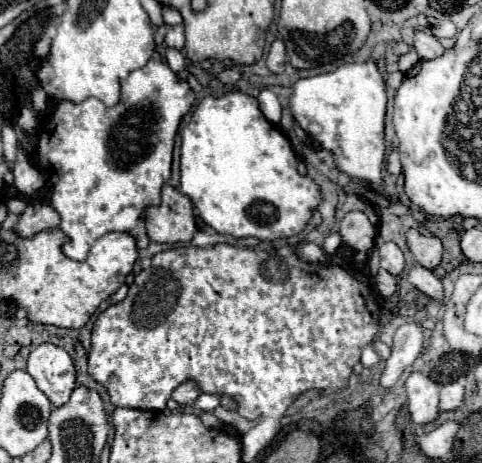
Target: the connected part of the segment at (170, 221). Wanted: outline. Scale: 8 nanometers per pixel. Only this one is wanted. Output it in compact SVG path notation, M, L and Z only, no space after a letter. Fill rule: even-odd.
M168 184L162 188L162 202L158 206L146 206L144 222L148 238L160 244L190 242L196 232L190 198Z

